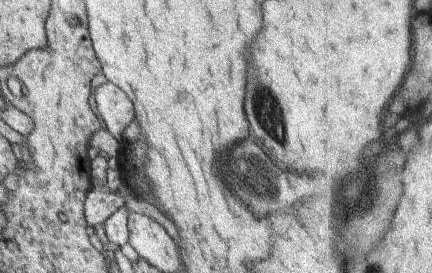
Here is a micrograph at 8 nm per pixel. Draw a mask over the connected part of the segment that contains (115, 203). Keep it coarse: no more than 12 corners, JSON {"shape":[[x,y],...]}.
{"shape":[[92,187],[83,205],[88,227],[125,205],[123,196]]}

